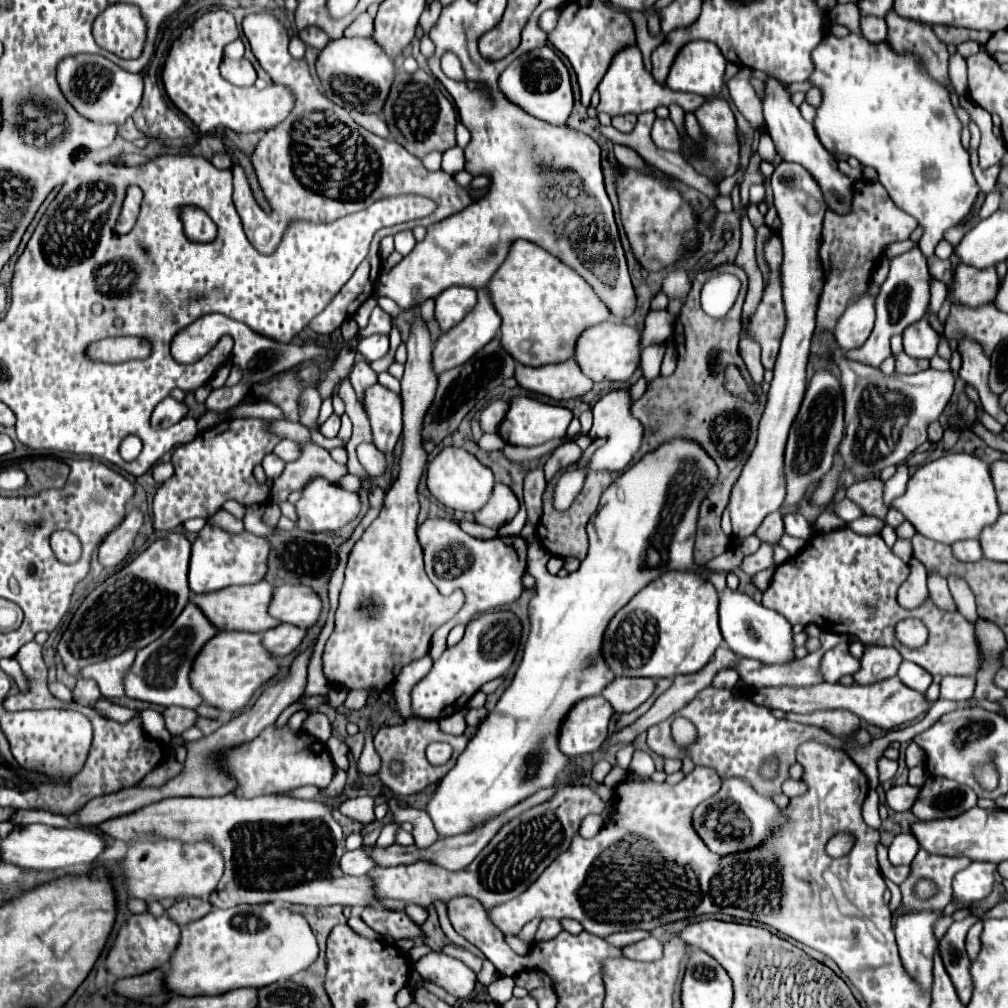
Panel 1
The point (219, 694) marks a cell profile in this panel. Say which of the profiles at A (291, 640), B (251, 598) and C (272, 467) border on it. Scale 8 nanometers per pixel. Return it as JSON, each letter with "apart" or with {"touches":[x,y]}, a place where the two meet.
{"A":{"touches":[266,647]},"B":{"touches":[241,630]},"C":"apart"}

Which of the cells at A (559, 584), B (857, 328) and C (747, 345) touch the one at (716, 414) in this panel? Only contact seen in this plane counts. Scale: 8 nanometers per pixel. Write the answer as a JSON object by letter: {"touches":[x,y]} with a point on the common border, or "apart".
{"A":{"touches":[703,495]},"B":"apart","C":{"touches":[744,362]}}

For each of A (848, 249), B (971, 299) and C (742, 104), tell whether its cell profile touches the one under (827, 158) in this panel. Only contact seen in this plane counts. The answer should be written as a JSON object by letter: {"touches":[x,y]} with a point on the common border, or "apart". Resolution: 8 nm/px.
{"A":{"touches":[852,205]},"B":"apart","C":{"touches":[762,113]}}

